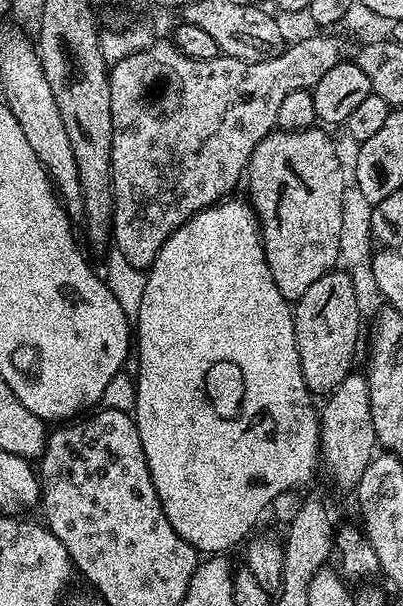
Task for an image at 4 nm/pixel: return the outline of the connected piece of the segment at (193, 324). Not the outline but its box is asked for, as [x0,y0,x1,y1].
[132,199,320,555]

